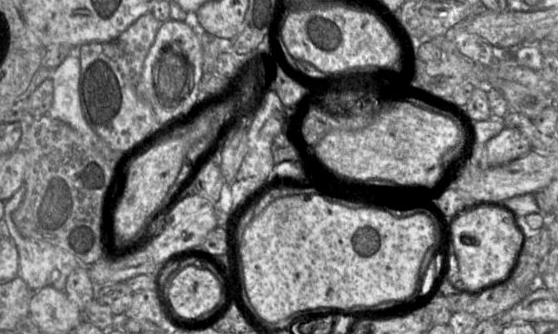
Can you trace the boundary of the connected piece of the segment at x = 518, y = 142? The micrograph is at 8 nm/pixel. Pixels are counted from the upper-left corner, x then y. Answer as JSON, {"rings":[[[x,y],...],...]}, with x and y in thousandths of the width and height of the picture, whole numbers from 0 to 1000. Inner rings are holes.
{"rings":[[[903,383],[869,431],[878,497],[892,497],[935,470],[953,449],[946,419],[928,389]]]}

